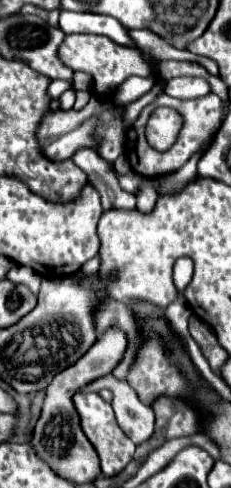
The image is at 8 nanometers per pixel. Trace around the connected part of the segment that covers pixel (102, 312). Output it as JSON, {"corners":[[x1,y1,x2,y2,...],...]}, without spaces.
{"corners":[[106,297,94,311,94,323,96,323,96,335,104,335,108,327,118,327,118,329,124,329,126,333,126,339,128,339,128,347,124,351,124,357,122,361,114,367,112,375,116,375,118,379,126,379,126,373,128,373,128,367,132,365,134,361,134,353,136,353,136,347,138,347,138,333,136,333,136,327,134,327,134,321,132,321,132,311,128,305,124,303,116,303,112,297]]}

